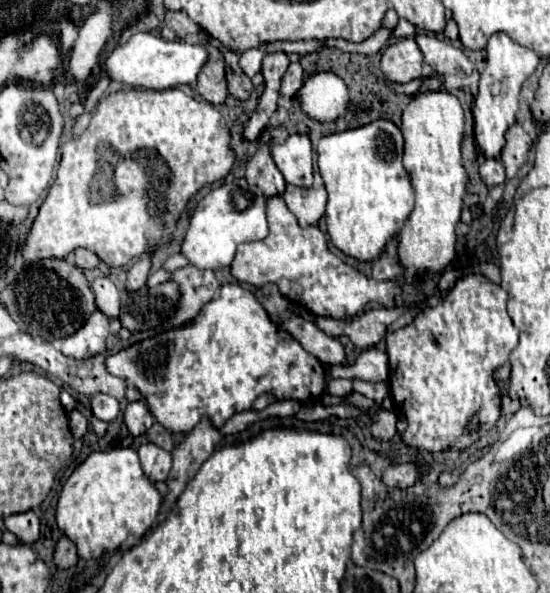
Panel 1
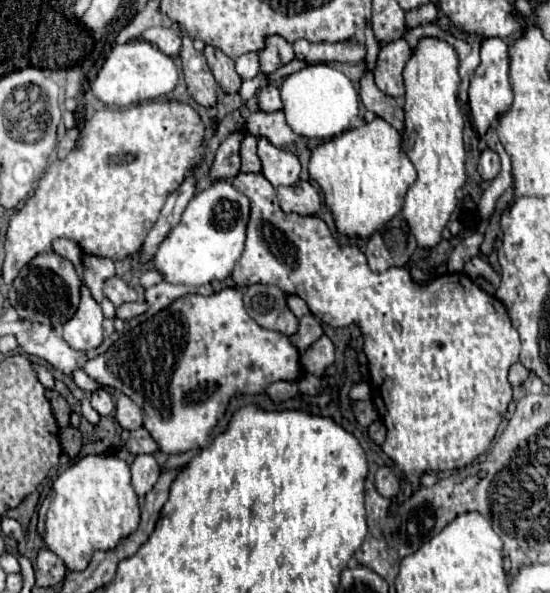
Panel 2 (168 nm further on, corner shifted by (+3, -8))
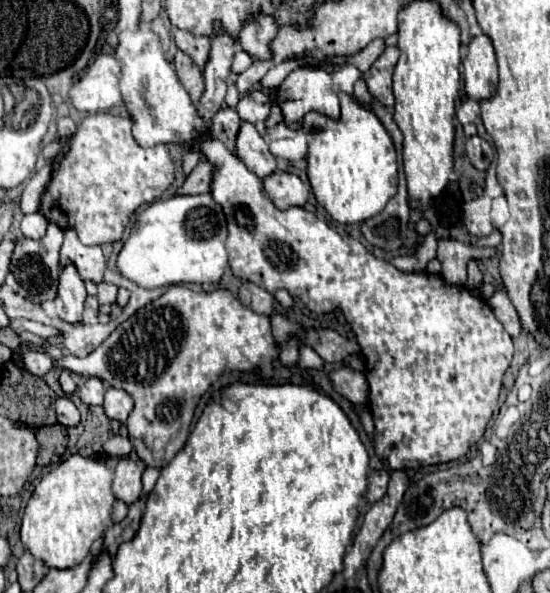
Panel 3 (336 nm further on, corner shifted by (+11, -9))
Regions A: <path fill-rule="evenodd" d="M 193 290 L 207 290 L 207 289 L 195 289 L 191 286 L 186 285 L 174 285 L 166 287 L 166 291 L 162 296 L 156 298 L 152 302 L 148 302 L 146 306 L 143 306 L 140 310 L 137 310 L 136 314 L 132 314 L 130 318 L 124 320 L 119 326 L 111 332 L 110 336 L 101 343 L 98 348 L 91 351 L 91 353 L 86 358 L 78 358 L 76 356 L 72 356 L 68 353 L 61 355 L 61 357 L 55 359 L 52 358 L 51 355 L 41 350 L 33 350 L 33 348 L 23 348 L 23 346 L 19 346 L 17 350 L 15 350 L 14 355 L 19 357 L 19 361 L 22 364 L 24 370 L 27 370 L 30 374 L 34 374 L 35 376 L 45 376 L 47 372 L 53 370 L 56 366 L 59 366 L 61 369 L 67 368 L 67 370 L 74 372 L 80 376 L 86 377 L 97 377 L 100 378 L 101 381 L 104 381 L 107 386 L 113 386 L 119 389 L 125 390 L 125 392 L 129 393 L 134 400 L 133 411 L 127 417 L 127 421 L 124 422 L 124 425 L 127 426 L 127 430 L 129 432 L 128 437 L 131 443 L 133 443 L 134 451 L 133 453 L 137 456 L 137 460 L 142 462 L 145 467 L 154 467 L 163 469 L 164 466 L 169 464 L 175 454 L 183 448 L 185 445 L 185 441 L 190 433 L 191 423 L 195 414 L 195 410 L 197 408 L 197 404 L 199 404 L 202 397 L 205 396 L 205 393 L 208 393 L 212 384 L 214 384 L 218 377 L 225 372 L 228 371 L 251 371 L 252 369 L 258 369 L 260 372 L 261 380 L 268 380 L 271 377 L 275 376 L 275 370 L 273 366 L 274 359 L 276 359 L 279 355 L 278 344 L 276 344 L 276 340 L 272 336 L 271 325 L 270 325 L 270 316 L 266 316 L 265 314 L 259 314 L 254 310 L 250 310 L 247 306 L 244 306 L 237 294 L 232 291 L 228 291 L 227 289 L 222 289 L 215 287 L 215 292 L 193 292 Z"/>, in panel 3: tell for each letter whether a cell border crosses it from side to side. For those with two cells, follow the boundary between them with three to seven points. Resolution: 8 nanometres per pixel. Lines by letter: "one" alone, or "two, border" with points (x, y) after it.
A: one

